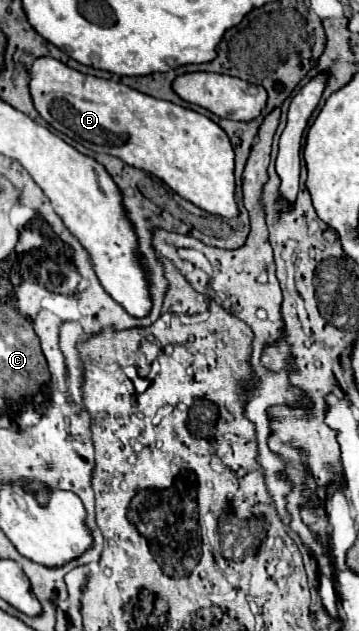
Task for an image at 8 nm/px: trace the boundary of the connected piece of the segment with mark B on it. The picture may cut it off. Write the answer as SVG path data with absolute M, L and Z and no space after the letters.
M51 57L35 59L35 63L31 67L31 91L33 91L35 109L39 111L39 115L47 123L51 123L57 131L69 135L77 143L83 143L87 149L119 157L127 165L133 165L147 173L153 173L155 177L165 181L179 197L191 201L193 205L197 205L199 209L203 209L207 213L229 217L229 219L239 215L239 207L235 201L233 145L231 145L227 133L217 123L213 123L209 117L205 117L197 111L179 107L175 103L155 99L155 97L135 91L127 85L79 73Z

